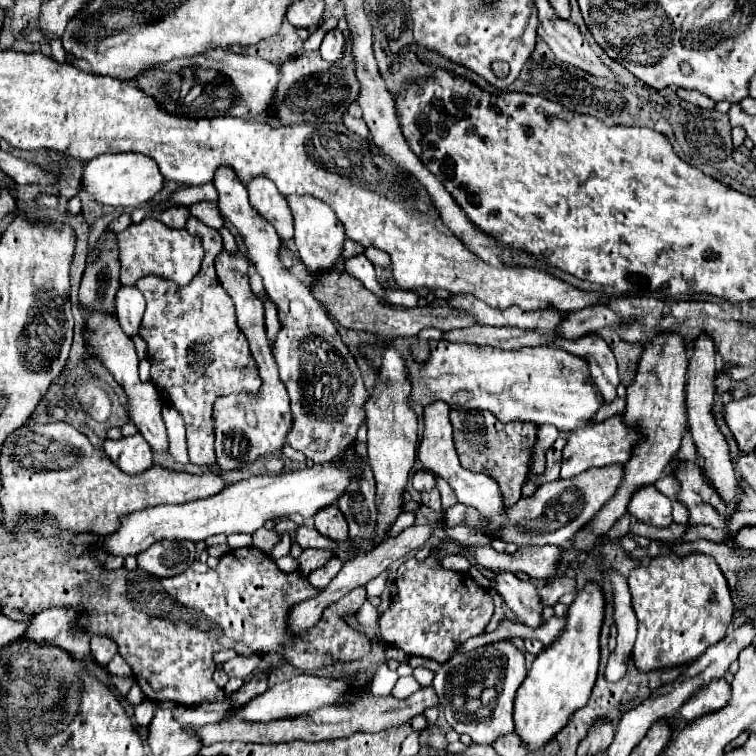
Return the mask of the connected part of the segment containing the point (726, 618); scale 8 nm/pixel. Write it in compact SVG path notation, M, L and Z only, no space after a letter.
M666 553L660 557L652 557L646 567L638 565L630 571L628 583L632 593L632 607L638 617L638 637L632 657L640 671L648 673L652 669L692 663L710 645L724 639L726 627L734 615L734 603L730 597L728 581L720 571L718 563L714 563L714 557L702 553L690 553L686 557L680 557L676 553Z

